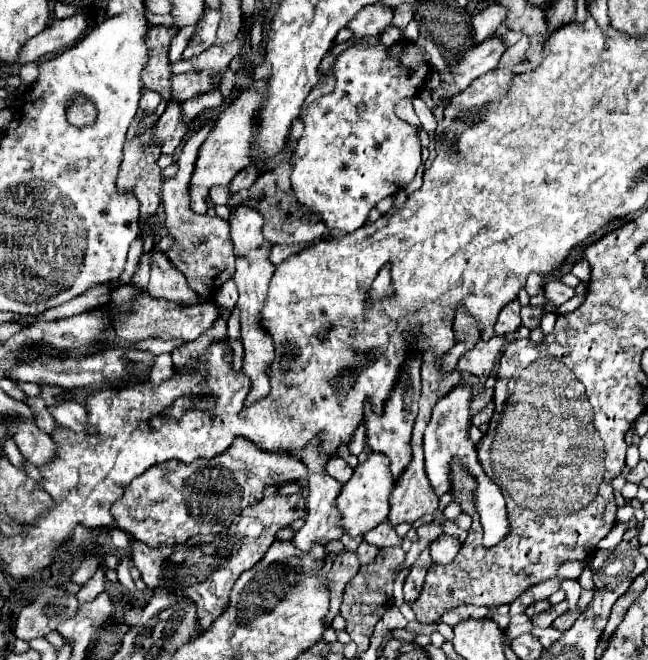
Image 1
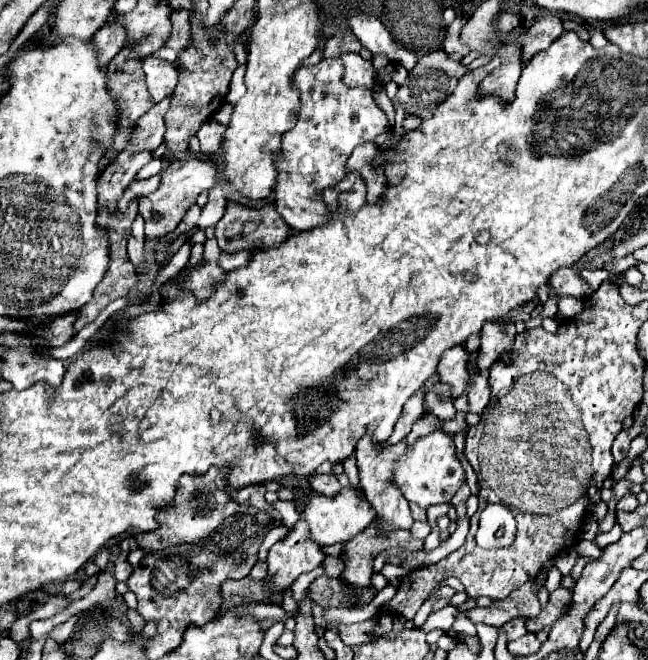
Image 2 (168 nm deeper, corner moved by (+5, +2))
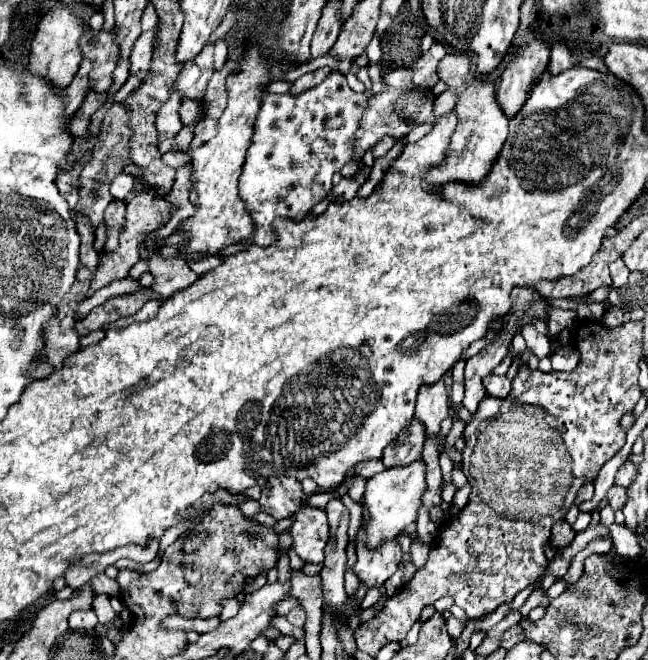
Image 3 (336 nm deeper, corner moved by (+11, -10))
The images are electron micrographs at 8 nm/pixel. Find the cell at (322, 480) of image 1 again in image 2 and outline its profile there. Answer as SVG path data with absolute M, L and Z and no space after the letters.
M301 518L285 538L271 546L267 556L269 574L273 574L273 580L267 584L267 588L277 590L277 594L271 596L273 604L281 604L283 590L287 590L299 574L319 566L325 560L325 556L327 554L311 538L311 532L307 530L305 520Z

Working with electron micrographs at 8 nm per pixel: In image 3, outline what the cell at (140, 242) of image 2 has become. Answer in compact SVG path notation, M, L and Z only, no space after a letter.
M111 200L111 204L105 208L105 228L107 228L107 240L105 250L113 252L117 248L117 232L121 232L121 224L125 222L125 202Z

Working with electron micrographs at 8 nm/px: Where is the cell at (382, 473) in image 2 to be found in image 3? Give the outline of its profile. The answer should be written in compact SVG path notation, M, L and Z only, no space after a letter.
M357 538L357 564L353 570L365 590L383 586L385 580L397 572L401 560L403 554L397 540L393 540L393 544L385 544L385 548L379 548L377 552L365 552L365 548L361 548L361 538Z

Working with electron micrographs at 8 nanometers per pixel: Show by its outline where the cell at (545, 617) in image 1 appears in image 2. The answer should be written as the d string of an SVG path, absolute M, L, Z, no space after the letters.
M515 618L515 620L509 620L509 624L505 624L505 632L507 632L507 638L509 642L515 640L515 638L521 638L523 634L527 634L527 620L529 618Z

